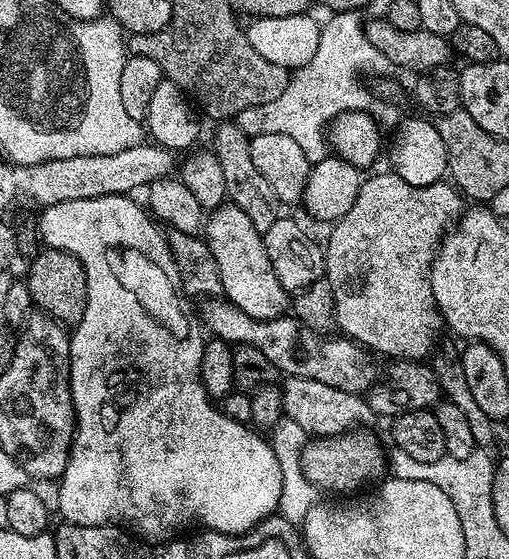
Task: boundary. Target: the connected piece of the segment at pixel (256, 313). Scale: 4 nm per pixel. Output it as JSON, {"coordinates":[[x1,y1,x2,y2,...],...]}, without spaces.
{"coordinates":[[227,202,214,209,205,224,205,239,221,273,222,293,231,304,259,321,269,321,288,313,290,293,281,286,277,274,273,274,262,233,240,207]]}

